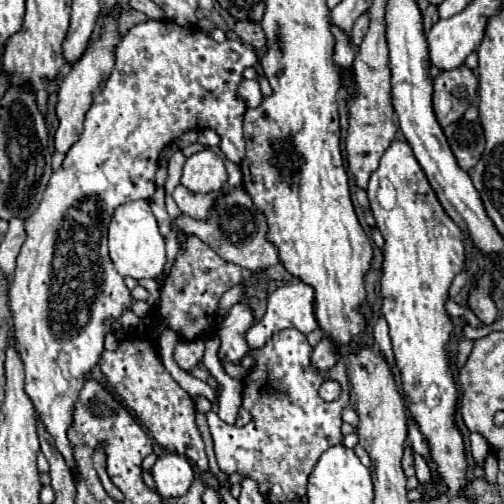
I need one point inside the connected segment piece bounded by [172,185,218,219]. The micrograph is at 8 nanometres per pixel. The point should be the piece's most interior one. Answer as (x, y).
(196, 205)

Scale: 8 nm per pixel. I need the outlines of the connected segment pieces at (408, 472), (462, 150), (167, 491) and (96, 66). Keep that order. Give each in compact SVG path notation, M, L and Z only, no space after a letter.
M408 445L406 449L404 449L404 457L402 457L402 469L404 469L404 475L406 477L412 477L414 475L414 455L412 455L414 451L412 451L412 447Z
M462 117L456 123L450 123L444 129L444 135L458 165L464 171L472 169L484 151L484 133L480 121L466 121Z
M166 453L158 457L152 467L152 477L156 481L156 491L160 497L182 497L194 481L192 467L186 457Z
M116 13L104 17L102 21L102 29L94 35L94 39L90 41L86 53L82 55L82 59L70 69L70 73L66 75L60 91L58 91L58 103L56 103L56 117L60 121L56 133L54 133L54 147L58 153L66 153L82 135L82 123L84 123L84 115L92 105L92 99L102 91L104 83L108 81L108 75L112 73L114 67L114 49L120 43L120 35L116 31Z

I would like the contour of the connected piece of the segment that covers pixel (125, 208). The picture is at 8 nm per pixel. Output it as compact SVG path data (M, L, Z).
M130 201L126 205L120 205L110 221L108 227L108 249L110 249L110 259L114 263L114 269L122 277L152 277L156 279L166 263L166 247L164 247L164 237L158 231L156 217L148 205L148 201Z

